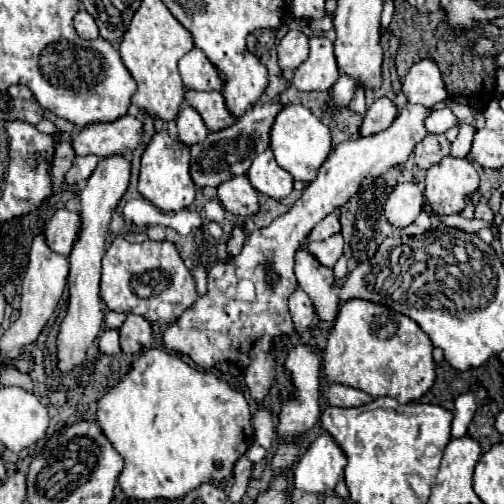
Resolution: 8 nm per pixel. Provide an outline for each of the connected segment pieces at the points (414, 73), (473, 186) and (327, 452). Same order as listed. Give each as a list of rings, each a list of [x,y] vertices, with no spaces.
[[[419,60],[411,66],[409,74],[403,80],[403,94],[411,104],[421,104],[425,108],[433,108],[437,102],[443,102],[449,98],[449,94],[445,90],[445,82],[441,78],[441,72],[433,60]]]
[[[447,156],[427,170],[425,198],[435,214],[459,214],[479,186],[479,174],[467,158]]]
[[[323,432],[297,462],[295,488],[311,494],[327,494],[337,486],[345,466],[347,456],[339,444]]]

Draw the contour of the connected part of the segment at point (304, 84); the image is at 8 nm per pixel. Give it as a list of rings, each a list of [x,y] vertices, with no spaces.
[[[315,36],[309,40],[309,44],[311,44],[309,58],[295,70],[293,86],[303,92],[311,90],[325,92],[339,78],[339,68],[333,54],[333,42],[325,36]]]

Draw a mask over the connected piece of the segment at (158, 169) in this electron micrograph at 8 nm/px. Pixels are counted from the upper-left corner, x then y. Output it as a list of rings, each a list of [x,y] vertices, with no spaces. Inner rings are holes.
[[[157,132],[149,140],[141,156],[139,194],[163,212],[179,212],[193,202],[195,184],[189,176],[189,148],[177,136],[171,136],[169,132]]]

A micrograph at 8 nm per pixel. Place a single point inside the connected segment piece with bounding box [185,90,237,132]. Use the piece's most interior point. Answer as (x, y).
(211, 105)

